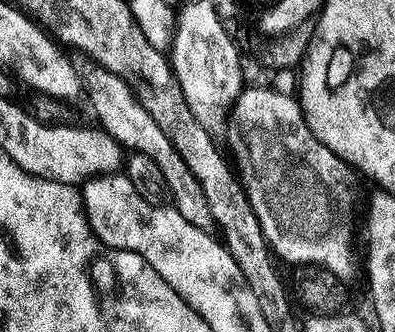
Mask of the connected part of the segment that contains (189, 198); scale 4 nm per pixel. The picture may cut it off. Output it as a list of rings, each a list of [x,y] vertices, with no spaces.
[[[97,90],[97,110],[95,118],[98,118],[105,133],[125,144],[129,142],[141,154],[146,154],[155,165],[161,169],[169,190],[173,193],[172,205],[183,215],[188,222],[196,222],[202,228],[209,228],[214,225],[211,209],[208,208],[207,196],[204,195],[204,188],[201,187],[195,174],[191,172],[183,160],[183,156],[176,151],[176,146],[167,138],[166,133],[155,124],[151,113],[141,105],[138,95],[135,93],[132,98],[121,98],[121,94],[113,94],[113,90]]]

